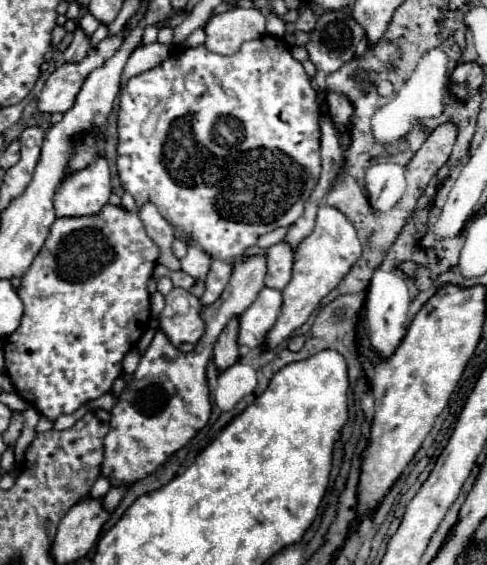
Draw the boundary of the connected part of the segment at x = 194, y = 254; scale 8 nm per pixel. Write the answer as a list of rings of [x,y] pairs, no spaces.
[[[188,248],[188,254],[180,260],[182,270],[194,278],[204,280],[208,270],[210,270],[210,256],[206,256],[206,252],[202,252],[200,248]]]

